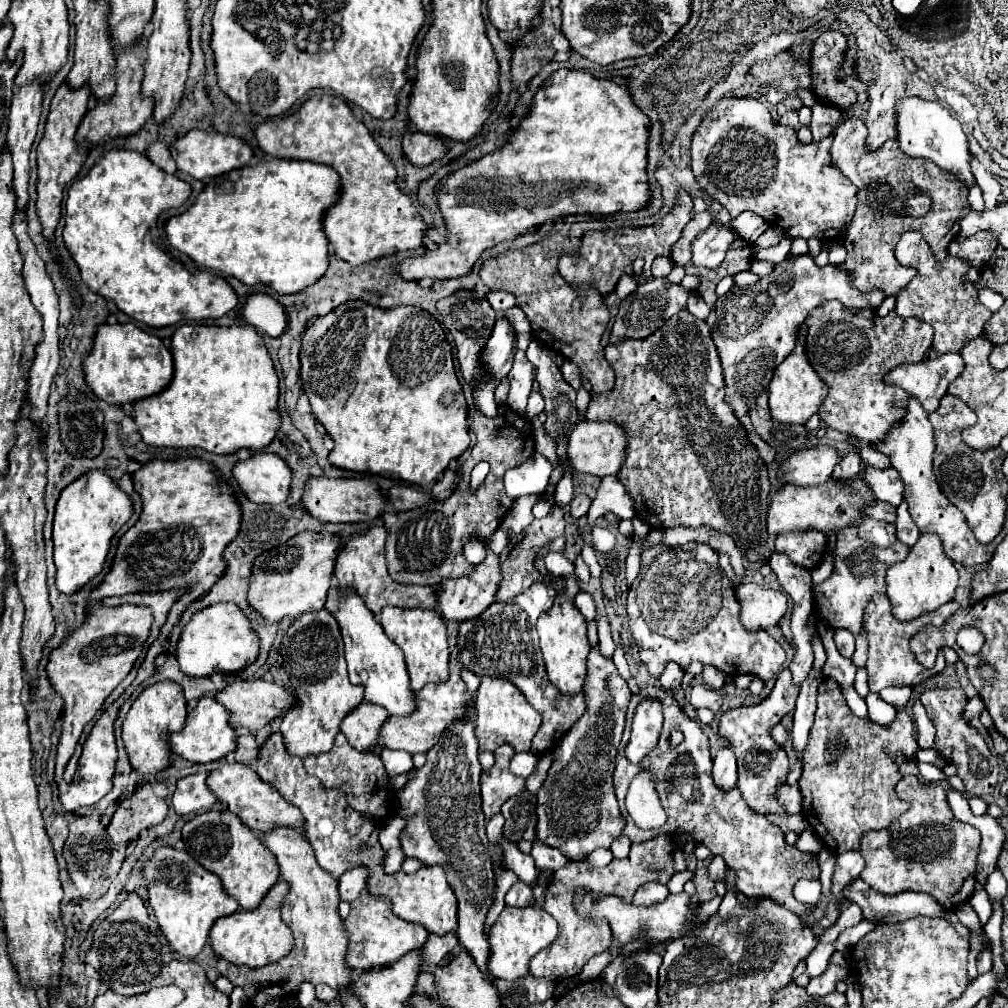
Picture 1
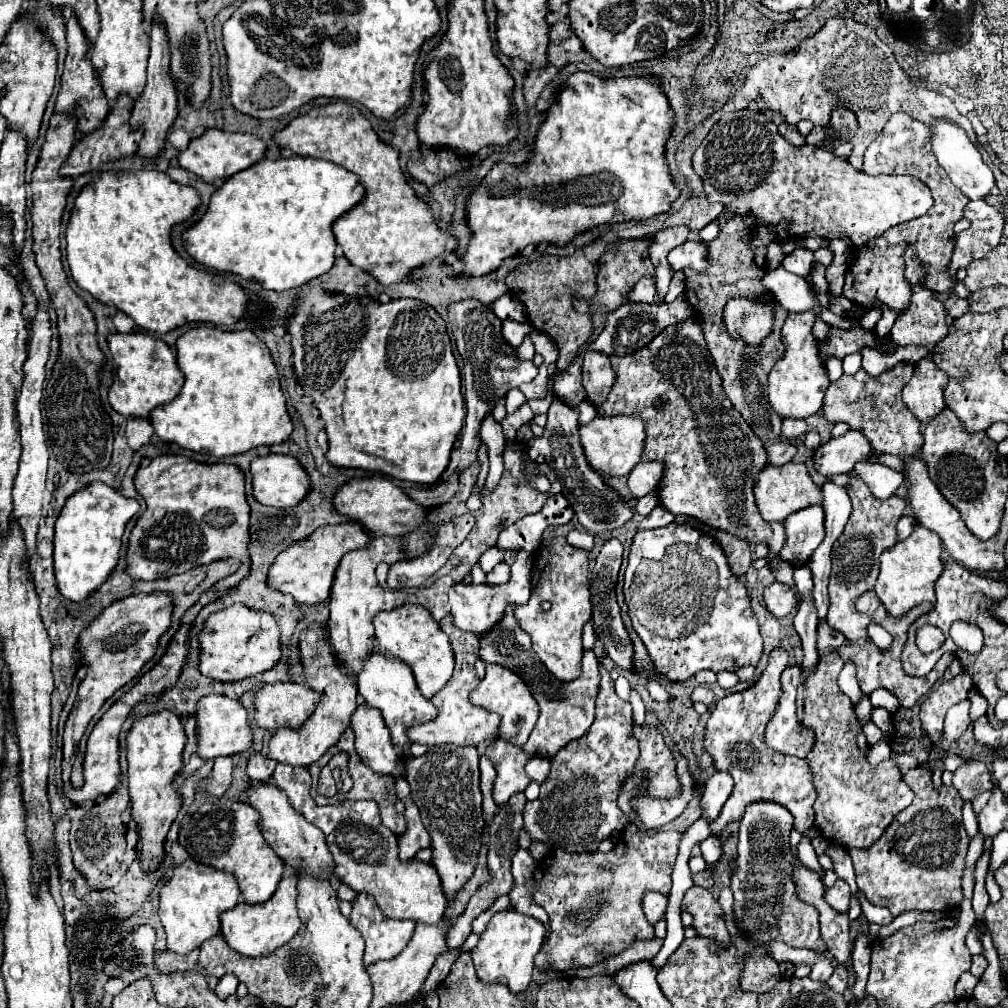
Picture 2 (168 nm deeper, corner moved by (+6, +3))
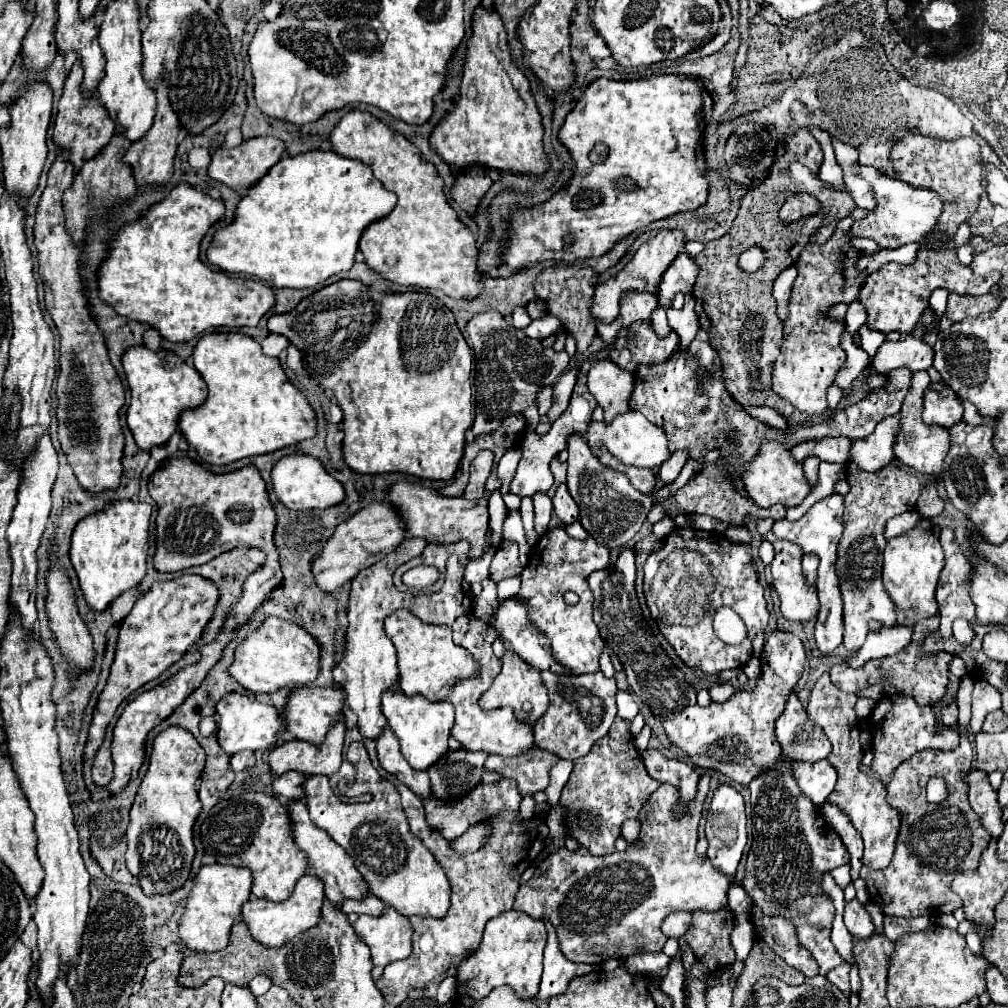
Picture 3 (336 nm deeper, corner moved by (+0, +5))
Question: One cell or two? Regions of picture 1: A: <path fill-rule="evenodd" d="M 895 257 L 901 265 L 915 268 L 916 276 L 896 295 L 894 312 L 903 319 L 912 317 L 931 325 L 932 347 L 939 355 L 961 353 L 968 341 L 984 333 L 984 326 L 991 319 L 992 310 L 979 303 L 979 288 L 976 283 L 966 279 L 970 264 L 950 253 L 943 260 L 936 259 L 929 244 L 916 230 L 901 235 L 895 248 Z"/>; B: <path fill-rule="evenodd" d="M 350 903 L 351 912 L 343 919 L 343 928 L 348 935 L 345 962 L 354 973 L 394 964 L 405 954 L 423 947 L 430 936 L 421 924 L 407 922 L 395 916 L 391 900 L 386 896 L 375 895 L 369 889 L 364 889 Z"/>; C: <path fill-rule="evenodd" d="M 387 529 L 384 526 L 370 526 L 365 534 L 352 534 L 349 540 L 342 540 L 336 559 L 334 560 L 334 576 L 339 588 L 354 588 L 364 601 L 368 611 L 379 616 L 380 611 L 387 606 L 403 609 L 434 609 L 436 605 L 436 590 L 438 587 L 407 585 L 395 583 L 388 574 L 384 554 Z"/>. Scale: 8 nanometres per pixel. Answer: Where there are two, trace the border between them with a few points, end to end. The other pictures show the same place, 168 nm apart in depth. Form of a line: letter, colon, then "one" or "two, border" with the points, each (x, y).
A: one
B: one
C: one

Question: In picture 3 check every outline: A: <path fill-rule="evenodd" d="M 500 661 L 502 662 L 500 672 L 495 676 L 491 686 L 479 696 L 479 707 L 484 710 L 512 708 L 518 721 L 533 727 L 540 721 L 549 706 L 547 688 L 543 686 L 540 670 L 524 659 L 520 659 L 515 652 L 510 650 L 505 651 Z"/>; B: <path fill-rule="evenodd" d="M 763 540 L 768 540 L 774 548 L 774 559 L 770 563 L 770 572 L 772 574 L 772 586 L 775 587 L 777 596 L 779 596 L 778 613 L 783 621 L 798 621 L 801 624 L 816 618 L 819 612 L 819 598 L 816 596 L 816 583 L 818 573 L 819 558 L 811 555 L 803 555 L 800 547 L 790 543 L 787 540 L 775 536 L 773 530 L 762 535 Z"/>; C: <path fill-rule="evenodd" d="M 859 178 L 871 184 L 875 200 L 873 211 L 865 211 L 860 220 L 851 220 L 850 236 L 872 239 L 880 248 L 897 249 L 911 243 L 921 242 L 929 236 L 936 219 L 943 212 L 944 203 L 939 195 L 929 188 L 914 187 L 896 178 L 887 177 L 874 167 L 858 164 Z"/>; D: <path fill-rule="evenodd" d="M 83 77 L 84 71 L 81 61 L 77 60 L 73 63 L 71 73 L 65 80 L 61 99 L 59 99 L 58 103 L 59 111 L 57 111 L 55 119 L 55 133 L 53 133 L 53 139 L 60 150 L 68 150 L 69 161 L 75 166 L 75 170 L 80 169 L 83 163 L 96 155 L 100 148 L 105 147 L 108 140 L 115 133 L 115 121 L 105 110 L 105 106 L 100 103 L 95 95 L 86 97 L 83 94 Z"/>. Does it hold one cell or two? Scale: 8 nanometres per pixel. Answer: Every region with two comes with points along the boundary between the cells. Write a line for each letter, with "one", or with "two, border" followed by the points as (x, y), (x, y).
A: one
B: two, border (804, 555), (801, 558), (803, 578), (809, 585), (815, 587)
C: one
D: one

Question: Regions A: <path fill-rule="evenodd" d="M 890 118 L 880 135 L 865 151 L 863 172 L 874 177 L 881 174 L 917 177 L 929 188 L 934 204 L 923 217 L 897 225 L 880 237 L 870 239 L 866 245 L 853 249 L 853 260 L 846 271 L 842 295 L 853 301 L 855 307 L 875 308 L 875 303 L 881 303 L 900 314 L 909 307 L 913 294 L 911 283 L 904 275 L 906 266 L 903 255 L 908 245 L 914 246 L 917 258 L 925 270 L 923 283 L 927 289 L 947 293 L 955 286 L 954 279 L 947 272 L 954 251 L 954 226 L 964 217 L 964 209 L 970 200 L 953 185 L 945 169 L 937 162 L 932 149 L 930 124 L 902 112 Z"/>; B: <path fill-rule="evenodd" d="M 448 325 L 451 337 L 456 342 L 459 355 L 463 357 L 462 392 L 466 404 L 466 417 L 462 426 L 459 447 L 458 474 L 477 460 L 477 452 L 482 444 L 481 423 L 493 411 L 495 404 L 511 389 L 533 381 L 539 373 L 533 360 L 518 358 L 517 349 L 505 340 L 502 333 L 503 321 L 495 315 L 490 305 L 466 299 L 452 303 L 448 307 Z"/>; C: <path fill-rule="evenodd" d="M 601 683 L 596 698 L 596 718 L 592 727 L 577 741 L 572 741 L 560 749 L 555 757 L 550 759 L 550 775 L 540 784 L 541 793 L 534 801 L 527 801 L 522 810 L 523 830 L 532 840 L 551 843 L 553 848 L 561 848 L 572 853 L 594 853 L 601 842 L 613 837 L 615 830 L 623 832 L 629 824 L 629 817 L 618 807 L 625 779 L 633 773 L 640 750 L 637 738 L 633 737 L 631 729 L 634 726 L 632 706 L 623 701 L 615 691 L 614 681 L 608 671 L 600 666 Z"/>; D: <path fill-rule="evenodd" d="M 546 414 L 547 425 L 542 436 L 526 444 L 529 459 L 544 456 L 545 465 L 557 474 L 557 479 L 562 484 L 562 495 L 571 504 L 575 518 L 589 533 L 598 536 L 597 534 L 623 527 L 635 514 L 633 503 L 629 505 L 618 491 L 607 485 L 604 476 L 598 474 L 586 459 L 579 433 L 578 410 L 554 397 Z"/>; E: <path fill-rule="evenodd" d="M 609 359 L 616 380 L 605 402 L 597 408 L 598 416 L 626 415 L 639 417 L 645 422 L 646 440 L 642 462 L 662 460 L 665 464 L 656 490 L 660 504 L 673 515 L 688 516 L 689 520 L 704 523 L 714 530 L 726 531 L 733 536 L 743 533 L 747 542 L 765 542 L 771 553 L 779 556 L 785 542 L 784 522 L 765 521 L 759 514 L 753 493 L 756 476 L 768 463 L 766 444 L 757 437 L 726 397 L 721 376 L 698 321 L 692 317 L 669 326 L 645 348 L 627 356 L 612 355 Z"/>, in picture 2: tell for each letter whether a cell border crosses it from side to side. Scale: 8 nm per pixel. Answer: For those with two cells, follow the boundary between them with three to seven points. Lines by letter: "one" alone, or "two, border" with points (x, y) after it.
A: one
B: one
C: one
D: one
E: one

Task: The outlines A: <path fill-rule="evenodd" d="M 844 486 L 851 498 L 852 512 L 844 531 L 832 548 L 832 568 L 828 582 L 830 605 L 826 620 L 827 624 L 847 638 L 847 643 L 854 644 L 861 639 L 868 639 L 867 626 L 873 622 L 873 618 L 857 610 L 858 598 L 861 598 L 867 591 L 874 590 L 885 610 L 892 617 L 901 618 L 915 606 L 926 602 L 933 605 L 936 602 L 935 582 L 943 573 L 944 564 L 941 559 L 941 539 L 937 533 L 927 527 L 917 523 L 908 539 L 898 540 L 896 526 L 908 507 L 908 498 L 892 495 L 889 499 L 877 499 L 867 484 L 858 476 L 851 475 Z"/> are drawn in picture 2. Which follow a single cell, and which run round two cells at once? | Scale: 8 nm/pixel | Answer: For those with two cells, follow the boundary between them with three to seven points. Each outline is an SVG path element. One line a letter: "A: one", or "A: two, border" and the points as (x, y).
A: two, border (898, 540), (879, 556), (879, 569), (873, 585), (874, 589)

